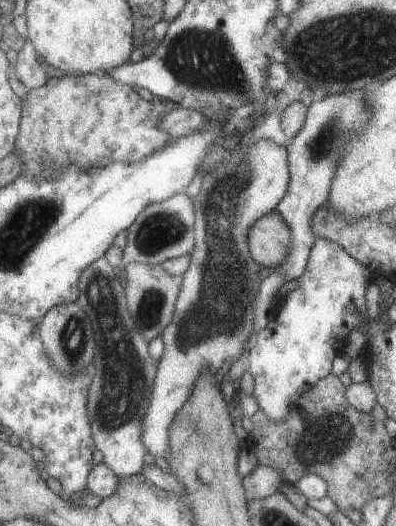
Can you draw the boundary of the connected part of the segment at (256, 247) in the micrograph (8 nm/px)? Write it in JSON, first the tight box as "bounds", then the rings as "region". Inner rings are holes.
{"bounds":[248,209,291,269],"region":[[[277,209],[252,227],[248,240],[255,259],[265,268],[273,269],[285,261],[291,238],[290,226]]]}

